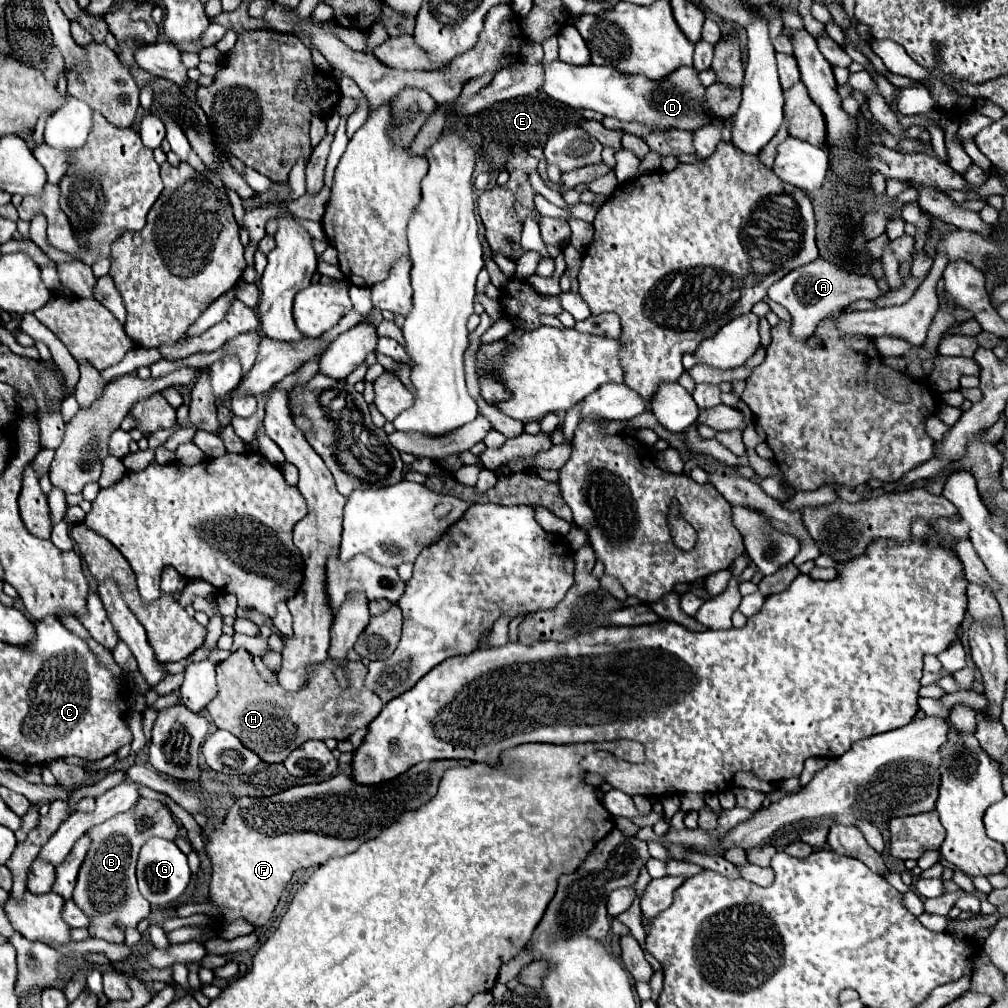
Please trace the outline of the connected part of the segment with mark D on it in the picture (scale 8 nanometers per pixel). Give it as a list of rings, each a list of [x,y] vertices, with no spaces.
[[[555,60],[553,64],[547,64],[545,66],[545,94],[563,102],[563,104],[569,104],[573,108],[589,108],[589,110],[595,110],[603,116],[613,116],[617,120],[625,120],[625,122],[639,122],[639,124],[645,124],[649,128],[683,128],[683,130],[697,130],[701,126],[707,126],[707,124],[715,124],[721,128],[721,140],[729,140],[731,132],[727,132],[727,126],[725,126],[725,120],[719,120],[719,118],[711,118],[707,112],[705,112],[705,106],[703,106],[703,96],[705,96],[705,86],[701,84],[699,80],[699,74],[693,66],[681,66],[677,68],[669,78],[663,78],[659,80],[659,84],[655,80],[649,80],[645,76],[633,76],[633,74],[621,74],[617,68],[611,68],[611,66],[595,66],[595,64],[587,64],[587,66],[571,66],[571,64],[565,64],[561,60]]]

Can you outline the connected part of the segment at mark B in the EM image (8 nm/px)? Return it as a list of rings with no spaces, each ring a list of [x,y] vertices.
[[[141,798],[127,812],[111,816],[103,824],[97,824],[85,832],[91,840],[91,846],[77,876],[73,902],[91,918],[91,924],[87,928],[91,938],[101,938],[107,942],[125,942],[125,930],[137,928],[139,920],[149,916],[151,906],[137,890],[135,880],[137,854],[149,838],[159,836],[165,840],[175,840],[177,830],[179,826],[161,802]]]

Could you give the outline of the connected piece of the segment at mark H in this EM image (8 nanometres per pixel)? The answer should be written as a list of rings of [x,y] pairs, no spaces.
[[[243,648],[233,658],[217,664],[217,696],[207,704],[207,712],[217,728],[237,736],[245,748],[255,752],[263,762],[283,762],[293,748],[305,740],[347,740],[357,728],[367,728],[381,712],[383,702],[365,686],[367,668],[363,662],[351,662],[349,690],[341,690],[333,676],[333,662],[319,664],[309,684],[299,692],[285,692],[279,684],[271,686],[259,678],[251,654]]]

